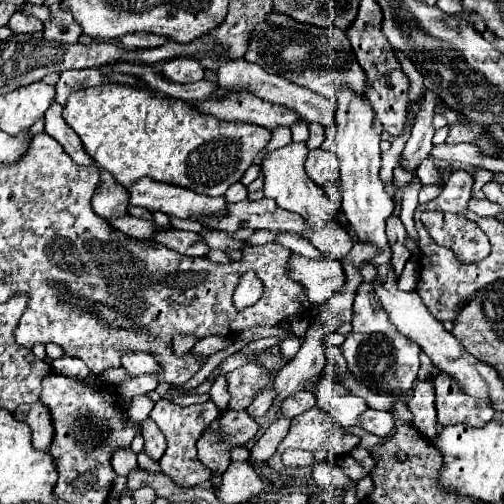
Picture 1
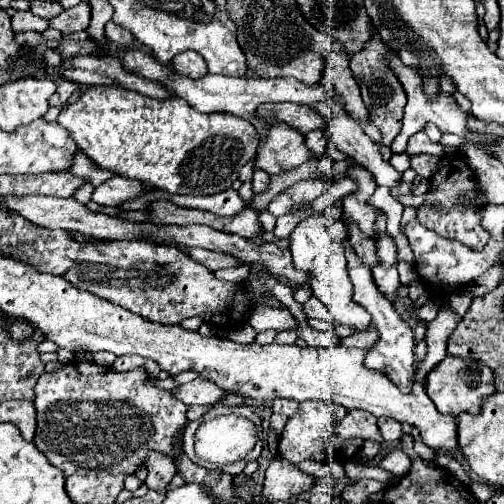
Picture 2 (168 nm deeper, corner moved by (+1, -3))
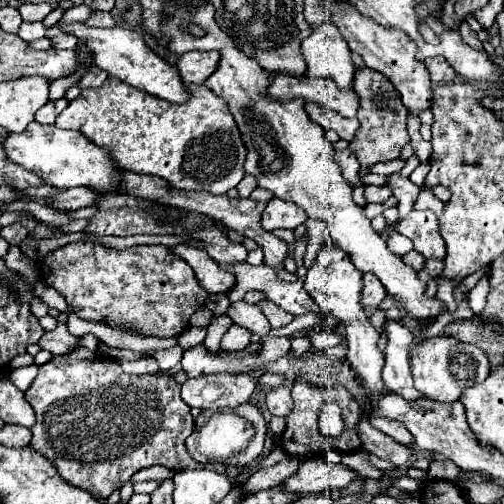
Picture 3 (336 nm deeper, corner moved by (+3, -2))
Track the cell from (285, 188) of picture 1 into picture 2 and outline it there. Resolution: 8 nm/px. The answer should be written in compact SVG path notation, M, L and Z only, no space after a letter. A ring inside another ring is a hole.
M323 213L307 217L291 233L293 265L311 277L309 285L313 289L313 295L327 307L327 311L337 323L349 325L355 331L367 331L371 323L371 315L351 299L353 285L347 275L347 259L343 245L345 237L347 237L347 227L341 221L329 221Z

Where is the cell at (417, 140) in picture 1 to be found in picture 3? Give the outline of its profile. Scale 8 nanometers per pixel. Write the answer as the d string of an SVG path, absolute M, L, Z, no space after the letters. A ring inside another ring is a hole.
M443 58L425 60L425 68L429 70L433 84L451 84L455 80L455 72L445 64Z

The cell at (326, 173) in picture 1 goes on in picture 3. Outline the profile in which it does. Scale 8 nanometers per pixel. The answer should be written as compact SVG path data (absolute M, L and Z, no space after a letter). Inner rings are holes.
M273 198L267 202L263 214L261 214L261 226L271 232L275 228L297 228L305 222L307 216L299 210L299 206L291 202L283 202L281 198Z

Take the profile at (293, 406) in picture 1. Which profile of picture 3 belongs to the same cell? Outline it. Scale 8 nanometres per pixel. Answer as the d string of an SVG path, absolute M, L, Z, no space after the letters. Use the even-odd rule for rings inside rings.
M277 388L277 390L271 390L265 398L265 404L269 408L271 414L275 416L287 416L293 408L293 400L291 400L291 394L289 394L289 388Z

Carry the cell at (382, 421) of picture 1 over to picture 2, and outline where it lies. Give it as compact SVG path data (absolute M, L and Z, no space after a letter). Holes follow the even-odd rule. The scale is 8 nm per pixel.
M379 417L379 419L377 419L377 425L379 425L379 431L381 431L381 435L383 435L385 441L399 441L399 439L403 437L401 423L397 423L395 419Z

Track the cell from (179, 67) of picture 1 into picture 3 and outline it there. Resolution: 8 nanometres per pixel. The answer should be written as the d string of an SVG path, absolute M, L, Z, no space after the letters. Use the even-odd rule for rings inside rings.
M187 52L179 56L177 68L185 84L203 84L217 68L219 52Z

